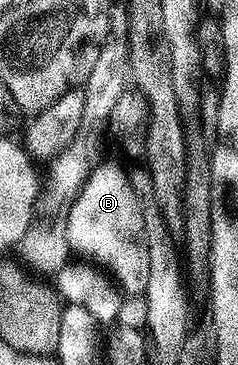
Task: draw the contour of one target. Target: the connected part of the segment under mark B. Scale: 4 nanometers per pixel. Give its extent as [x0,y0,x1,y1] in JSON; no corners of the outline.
[66,160,148,297]

